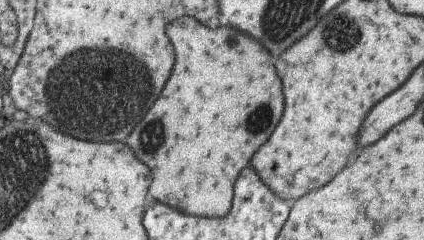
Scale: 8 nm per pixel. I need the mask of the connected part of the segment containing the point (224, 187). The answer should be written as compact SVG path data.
M180 18L168 26L168 36L176 46L178 60L164 94L150 108L146 118L128 138L128 144L154 172L152 194L154 200L184 210L184 214L198 214L206 218L222 218L232 210L234 182L250 158L270 140L284 114L284 92L276 64L270 52L240 30L222 26L210 30L196 18Z

